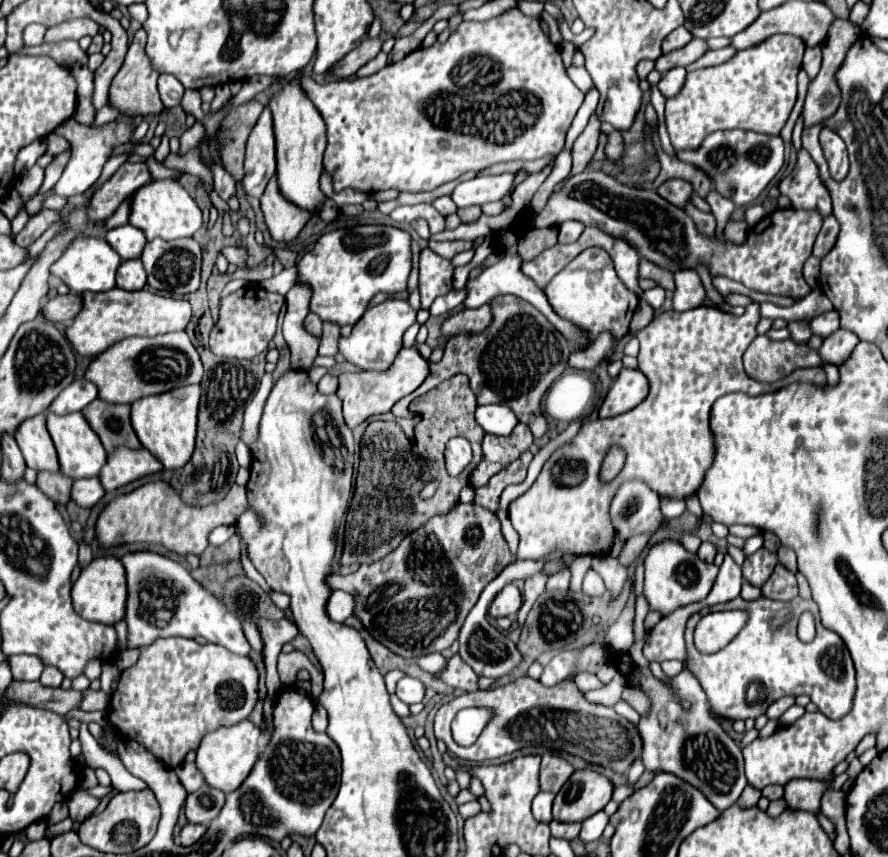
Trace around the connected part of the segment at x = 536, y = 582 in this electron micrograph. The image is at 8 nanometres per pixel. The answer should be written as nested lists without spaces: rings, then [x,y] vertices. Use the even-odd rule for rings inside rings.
[[[534,574],[534,576],[530,576],[530,578],[526,578],[526,584],[524,584],[524,604],[522,604],[522,608],[520,608],[520,614],[518,614],[518,618],[520,618],[520,622],[522,622],[522,618],[524,618],[524,614],[532,608],[532,604],[536,602],[536,596],[540,596],[542,592],[544,592],[544,584],[546,584],[546,576],[542,576],[542,574]]]

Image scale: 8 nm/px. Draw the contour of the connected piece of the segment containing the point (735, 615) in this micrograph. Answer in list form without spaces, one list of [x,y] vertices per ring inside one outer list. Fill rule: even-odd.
[[[710,612],[702,616],[694,630],[694,646],[702,654],[712,654],[724,648],[738,630],[746,624],[744,612]]]

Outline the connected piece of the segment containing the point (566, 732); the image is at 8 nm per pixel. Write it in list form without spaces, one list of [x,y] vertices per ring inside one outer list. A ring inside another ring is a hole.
[[[522,676],[492,690],[476,690],[458,696],[440,706],[434,718],[434,732],[438,740],[444,740],[450,752],[470,762],[500,758],[526,746],[544,746],[554,752],[568,752],[590,764],[610,768],[616,774],[626,774],[632,762],[642,754],[642,738],[638,728],[624,716],[616,714],[610,706],[588,702],[574,680],[562,680],[556,686],[544,686],[540,680]],[[466,706],[490,706],[494,708],[496,716],[472,746],[462,748],[450,734],[450,722],[454,714]]]

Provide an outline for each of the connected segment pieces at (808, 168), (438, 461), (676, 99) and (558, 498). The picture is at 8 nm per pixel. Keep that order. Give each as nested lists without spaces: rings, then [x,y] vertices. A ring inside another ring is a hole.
[[[800,150],[798,162],[792,174],[780,180],[778,190],[780,190],[780,196],[790,198],[792,208],[818,210],[822,218],[828,218],[832,214],[832,200],[828,196],[828,190],[820,182],[818,166],[804,150]]]
[[[456,374],[410,404],[410,410],[420,418],[414,430],[416,440],[412,440],[412,448],[408,448],[408,438],[396,422],[372,422],[366,428],[360,448],[356,492],[346,518],[342,566],[372,564],[384,558],[404,540],[404,536],[410,534],[410,530],[420,528],[432,516],[448,514],[460,502],[460,492],[468,486],[470,472],[482,462],[484,430],[474,418],[476,406],[476,396],[468,384],[468,376]],[[454,436],[468,438],[474,448],[474,460],[456,478],[446,472],[444,460],[444,446]],[[428,480],[438,482],[438,490],[432,498],[424,500],[420,498],[420,492]]]
[[[774,34],[752,48],[738,50],[720,66],[688,72],[684,88],[666,100],[664,116],[674,150],[696,150],[714,130],[742,128],[780,134],[796,102],[796,74],[804,48],[798,36]]]
[[[750,304],[742,316],[734,316],[714,306],[698,306],[686,312],[662,312],[642,330],[630,330],[630,336],[638,338],[640,342],[638,370],[650,380],[650,394],[640,406],[636,406],[628,414],[610,420],[584,422],[578,434],[572,438],[572,442],[558,448],[548,458],[532,488],[510,504],[508,516],[512,520],[514,530],[520,536],[516,560],[544,560],[552,552],[560,552],[562,556],[608,556],[616,538],[616,530],[610,520],[610,502],[616,496],[620,484],[628,480],[644,480],[644,484],[648,484],[660,498],[686,500],[692,494],[696,494],[716,454],[714,432],[710,428],[710,408],[720,396],[730,392],[770,394],[796,382],[808,382],[820,388],[828,384],[826,374],[820,366],[810,370],[794,370],[790,376],[772,384],[748,378],[742,368],[742,354],[756,338],[758,320],[758,304]],[[612,446],[620,446],[626,452],[626,464],[612,482],[602,482],[600,466],[606,452]]]

